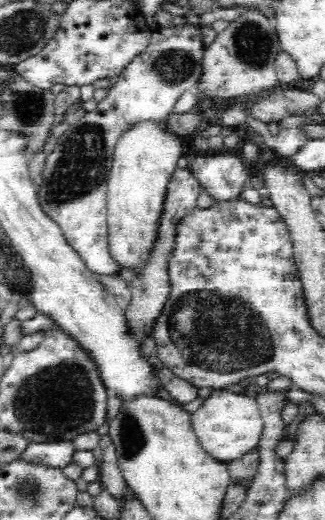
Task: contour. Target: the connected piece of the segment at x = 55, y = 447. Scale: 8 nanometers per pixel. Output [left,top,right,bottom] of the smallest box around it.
[23,441,75,469]

